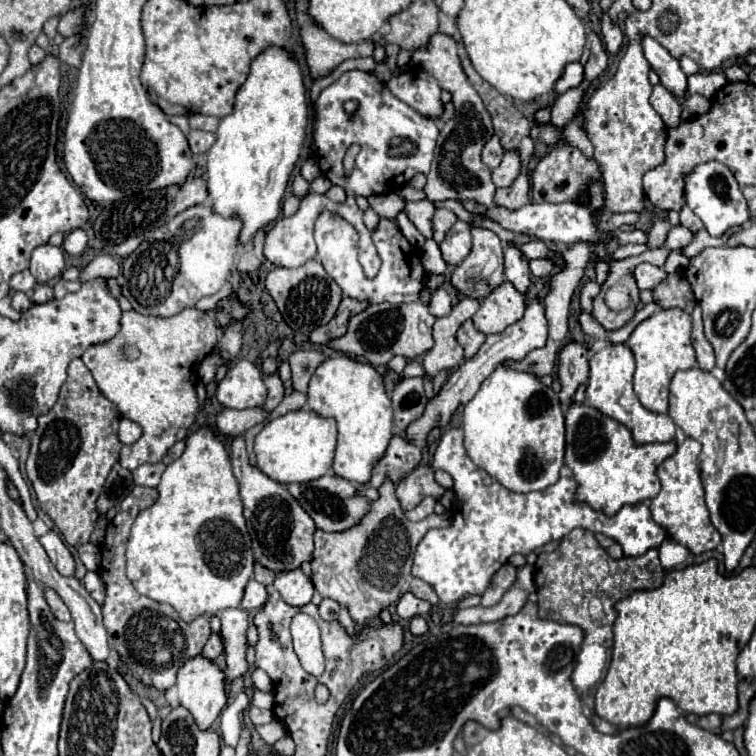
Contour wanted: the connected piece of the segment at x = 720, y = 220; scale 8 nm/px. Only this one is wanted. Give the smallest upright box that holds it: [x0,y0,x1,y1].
[684,160,750,236]

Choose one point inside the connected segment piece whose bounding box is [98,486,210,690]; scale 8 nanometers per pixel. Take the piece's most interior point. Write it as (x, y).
(153, 641)

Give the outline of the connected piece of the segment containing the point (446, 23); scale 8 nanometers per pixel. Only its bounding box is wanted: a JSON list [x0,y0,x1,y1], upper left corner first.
[438,12,456,36]

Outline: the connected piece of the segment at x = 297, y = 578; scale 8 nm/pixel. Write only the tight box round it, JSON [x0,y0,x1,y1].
[274,568,314,606]

